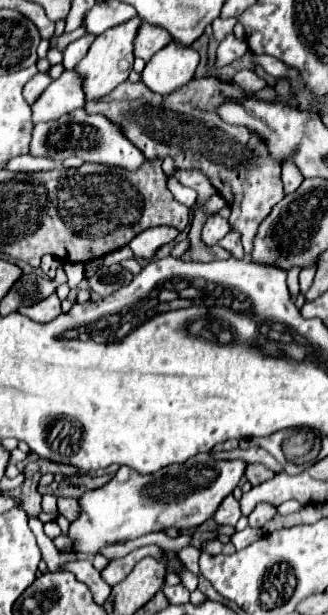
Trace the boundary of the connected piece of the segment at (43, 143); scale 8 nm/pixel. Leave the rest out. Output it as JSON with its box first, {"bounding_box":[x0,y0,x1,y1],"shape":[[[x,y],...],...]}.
{"bounding_box":[29,108,145,172],"shape":[[[79,108],[71,114],[65,114],[63,118],[55,120],[55,122],[35,124],[29,154],[47,156],[47,158],[53,158],[57,162],[75,154],[75,156],[81,156],[85,162],[119,166],[119,168],[125,168],[131,172],[139,170],[145,162],[143,152],[123,134],[123,128],[117,122],[109,120],[103,114],[87,114],[85,108]]]}

